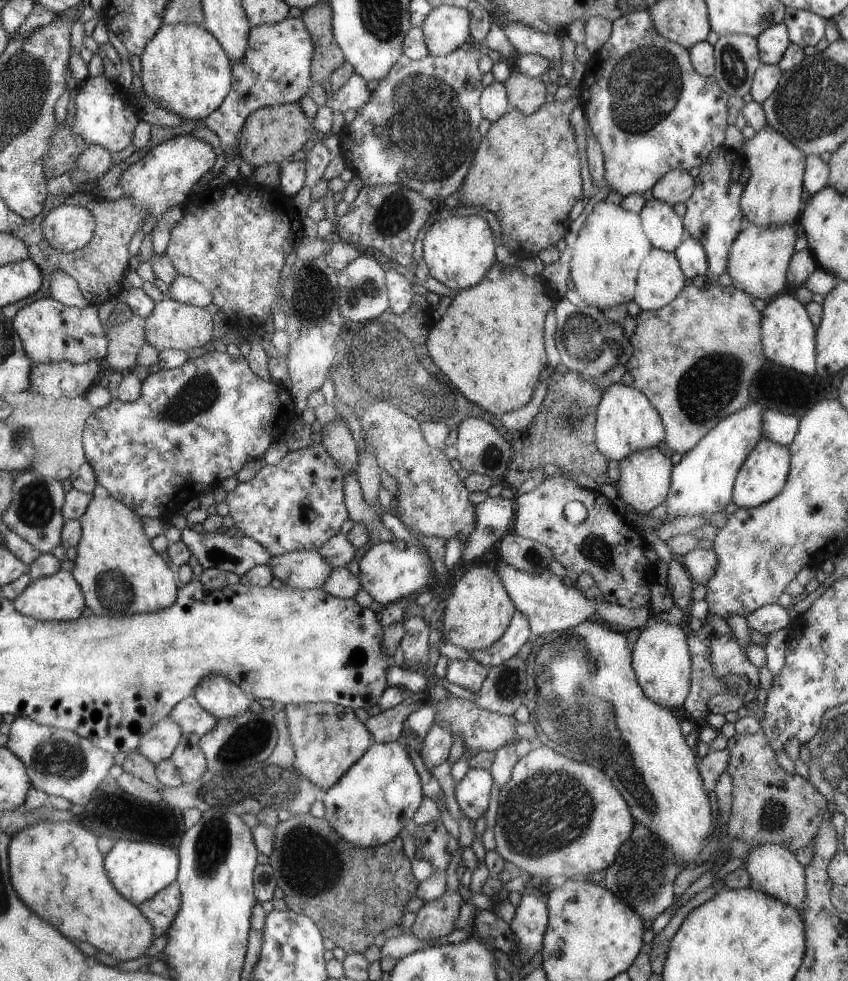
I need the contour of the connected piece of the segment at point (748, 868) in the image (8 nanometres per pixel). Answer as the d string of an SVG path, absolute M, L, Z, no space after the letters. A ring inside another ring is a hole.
M767 843L755 846L746 853L746 857L742 860L742 868L749 876L749 887L757 892L766 893L767 896L773 896L783 904L802 912L806 900L806 874L804 867L795 860L795 856L783 846Z

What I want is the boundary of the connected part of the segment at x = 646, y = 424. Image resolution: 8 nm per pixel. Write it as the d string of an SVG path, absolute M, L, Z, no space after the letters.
M616 382L602 390L598 407L595 408L594 438L599 453L607 461L619 463L633 452L657 447L666 439L666 434L665 426L649 398L634 387Z

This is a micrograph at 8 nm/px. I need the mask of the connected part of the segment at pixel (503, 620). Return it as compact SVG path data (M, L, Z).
M486 566L473 567L465 572L443 602L440 629L442 639L465 651L480 652L494 644L503 635L511 616L516 612L506 586L502 584L498 574Z

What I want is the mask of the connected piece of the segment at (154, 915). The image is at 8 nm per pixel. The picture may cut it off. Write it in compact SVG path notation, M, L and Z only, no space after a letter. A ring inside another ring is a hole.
M175 882L162 888L151 900L146 900L145 903L140 904L138 907L154 924L154 936L158 937L169 930L170 924L173 922L180 906L181 893L178 884Z

